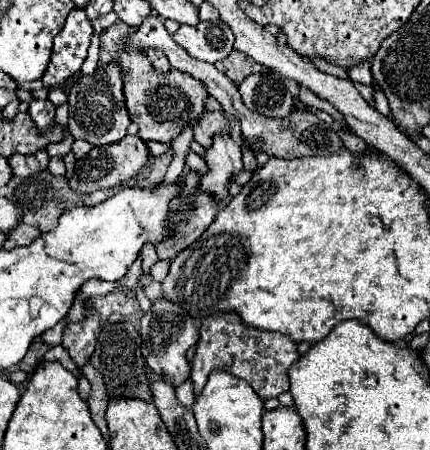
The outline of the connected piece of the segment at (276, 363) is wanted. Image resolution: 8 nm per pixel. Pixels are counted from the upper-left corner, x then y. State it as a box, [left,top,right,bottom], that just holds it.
[191,314,299,400]

